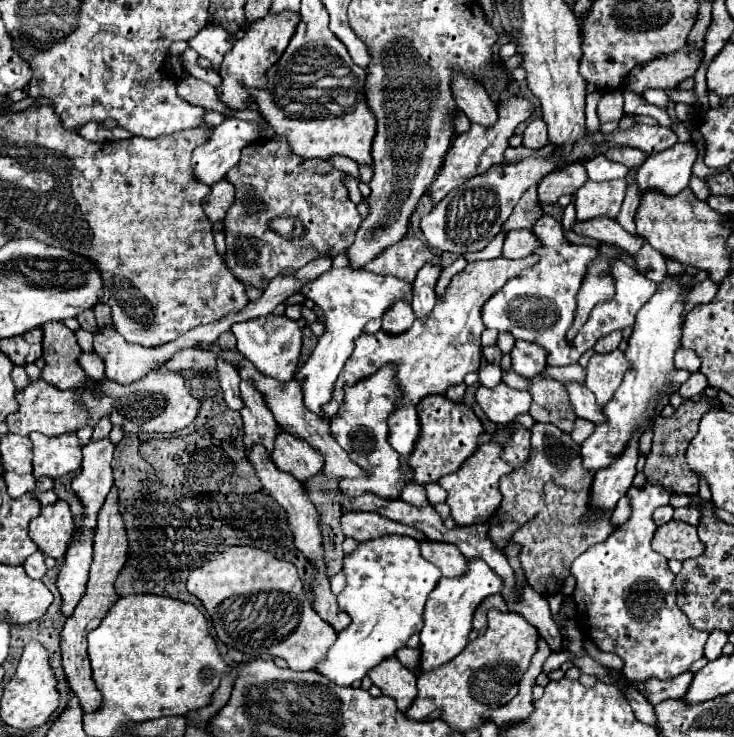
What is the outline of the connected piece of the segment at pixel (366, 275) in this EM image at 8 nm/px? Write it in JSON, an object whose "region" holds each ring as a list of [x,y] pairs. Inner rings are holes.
{"region":[[[349,266],[339,270],[329,270],[321,274],[317,280],[309,282],[301,290],[309,300],[313,300],[325,314],[325,328],[327,332],[319,338],[317,348],[313,350],[307,364],[295,374],[297,380],[303,382],[303,400],[311,412],[323,416],[321,406],[331,400],[331,388],[345,364],[345,360],[353,352],[355,338],[363,332],[363,326],[373,320],[381,318],[395,302],[411,302],[413,298],[413,284],[399,280],[395,276],[381,276],[367,270],[353,270]]]}

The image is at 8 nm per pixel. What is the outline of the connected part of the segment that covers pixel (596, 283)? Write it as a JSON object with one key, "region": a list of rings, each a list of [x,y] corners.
{"region":[[[601,244],[597,248],[599,256],[589,264],[589,270],[583,278],[583,284],[577,292],[577,310],[575,310],[575,320],[573,326],[567,332],[567,340],[571,340],[579,328],[587,322],[591,310],[595,304],[609,302],[615,296],[615,280],[611,276],[611,262],[621,256],[621,248]]]}

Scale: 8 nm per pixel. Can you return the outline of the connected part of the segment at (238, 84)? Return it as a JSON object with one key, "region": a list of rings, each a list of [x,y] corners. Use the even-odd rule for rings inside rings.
{"region":[[[295,12],[269,14],[263,20],[251,24],[249,30],[245,32],[245,36],[239,42],[235,42],[231,52],[225,54],[225,60],[223,60],[221,68],[219,68],[221,86],[217,86],[215,90],[217,90],[219,100],[229,110],[243,110],[243,108],[247,108],[253,102],[249,90],[257,90],[257,88],[265,90],[267,88],[267,68],[271,68],[281,58],[281,54],[285,52],[291,36],[295,34],[299,18],[301,16],[295,14]]]}

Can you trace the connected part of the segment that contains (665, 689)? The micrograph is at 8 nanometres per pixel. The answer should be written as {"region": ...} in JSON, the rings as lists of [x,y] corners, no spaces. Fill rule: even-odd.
{"region":[[[683,672],[673,680],[647,680],[643,684],[635,684],[635,682],[629,682],[629,684],[635,686],[635,690],[641,692],[647,698],[647,702],[655,706],[669,698],[681,698],[683,692],[687,692],[689,688],[691,678],[693,678],[691,672]]]}

